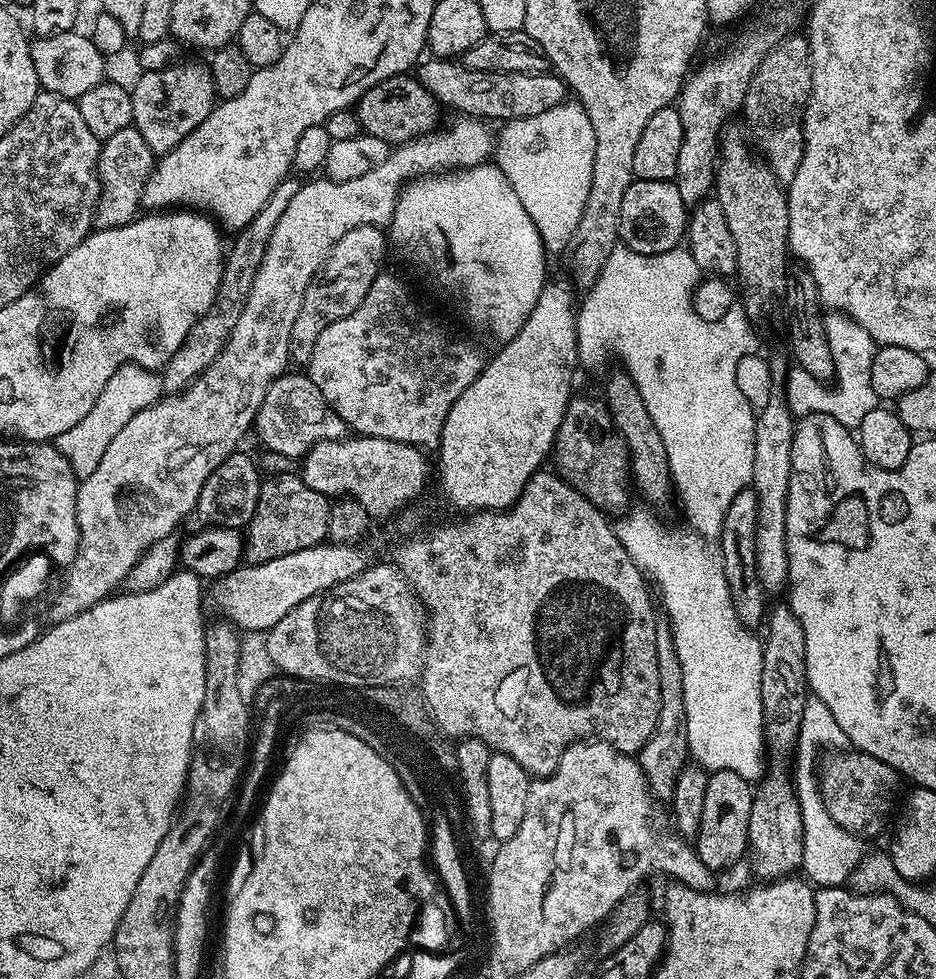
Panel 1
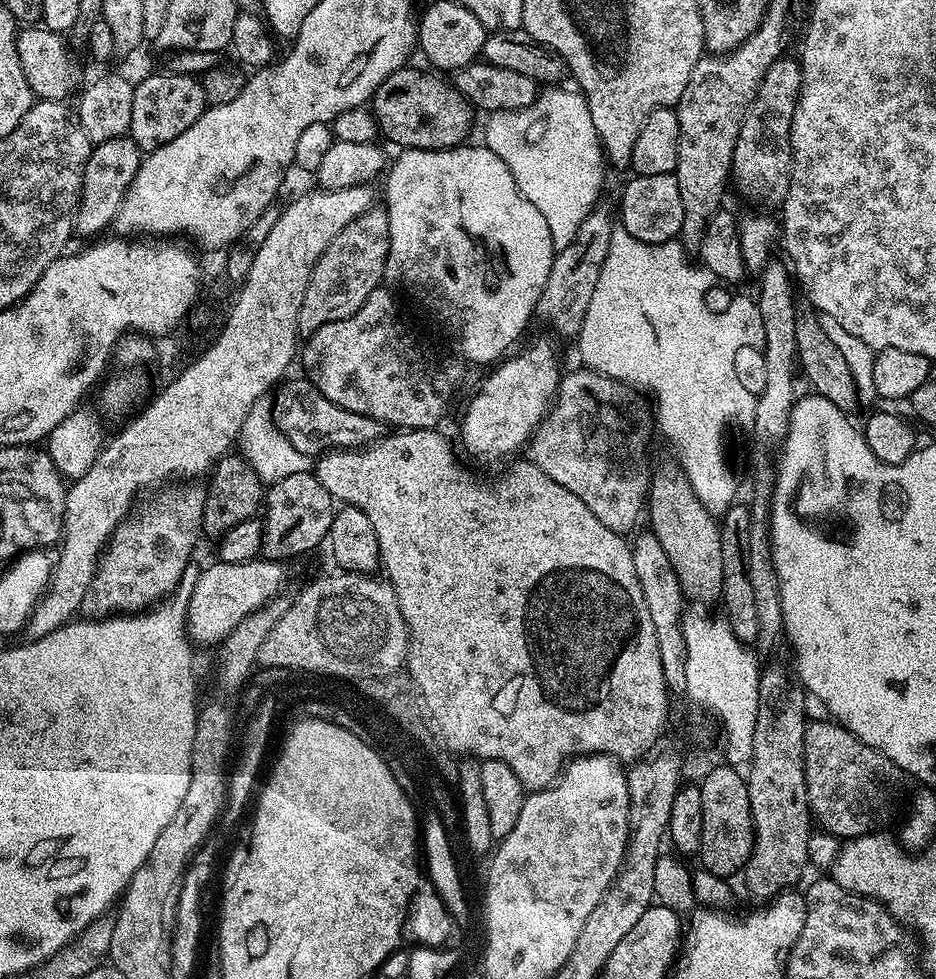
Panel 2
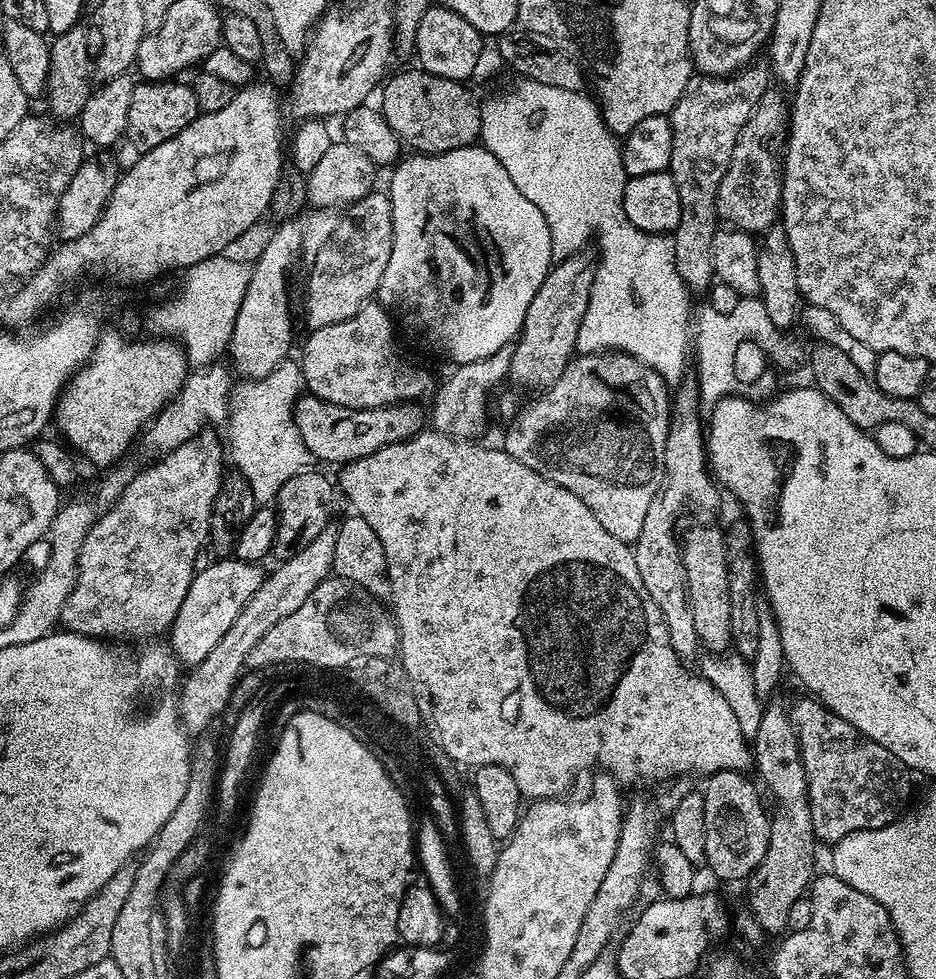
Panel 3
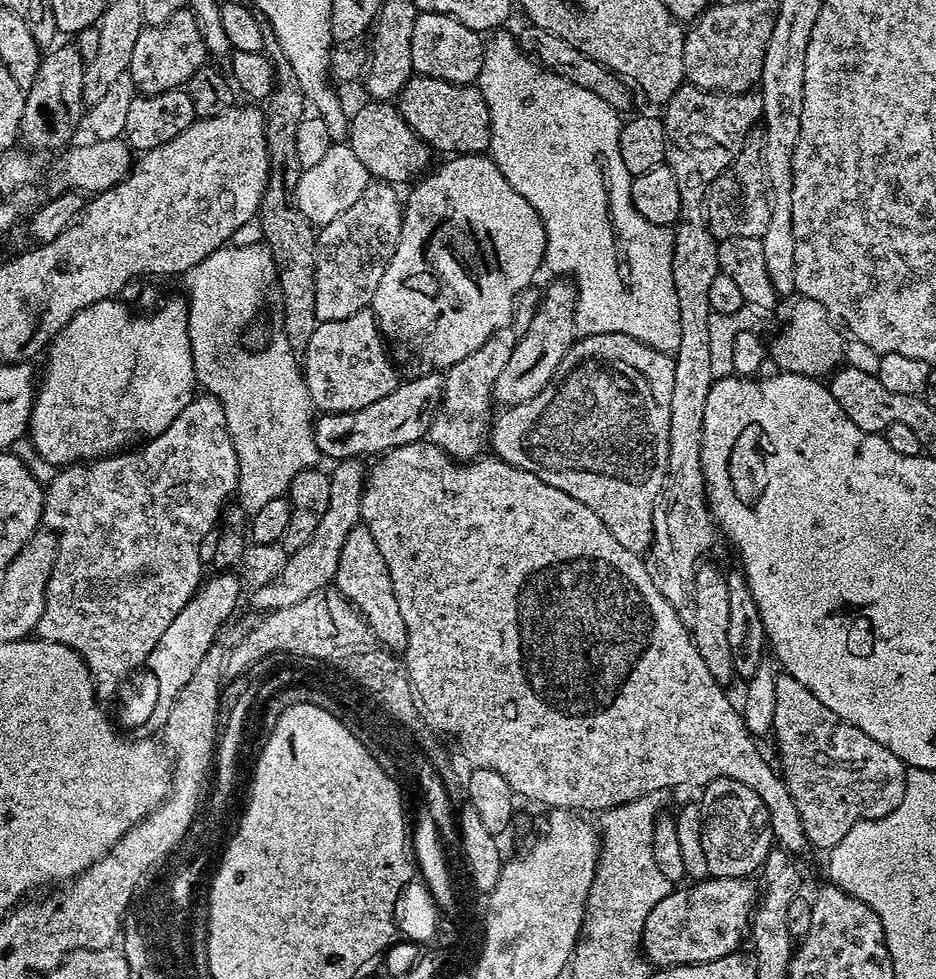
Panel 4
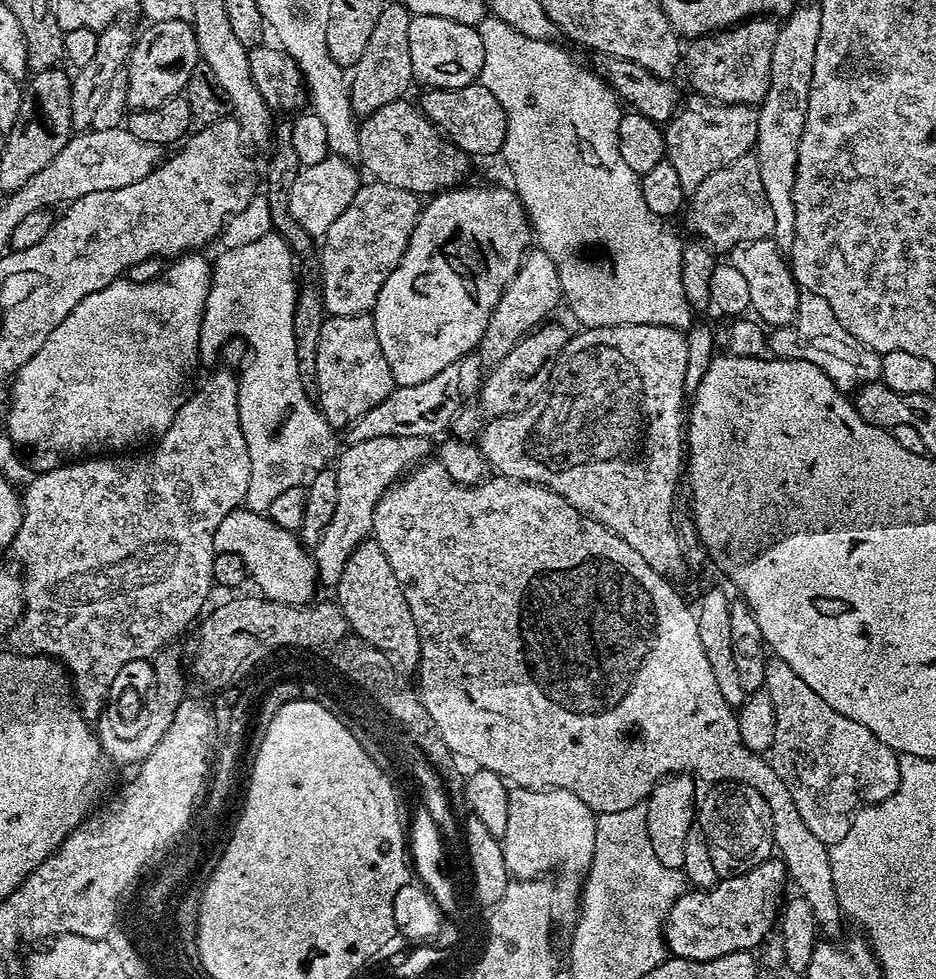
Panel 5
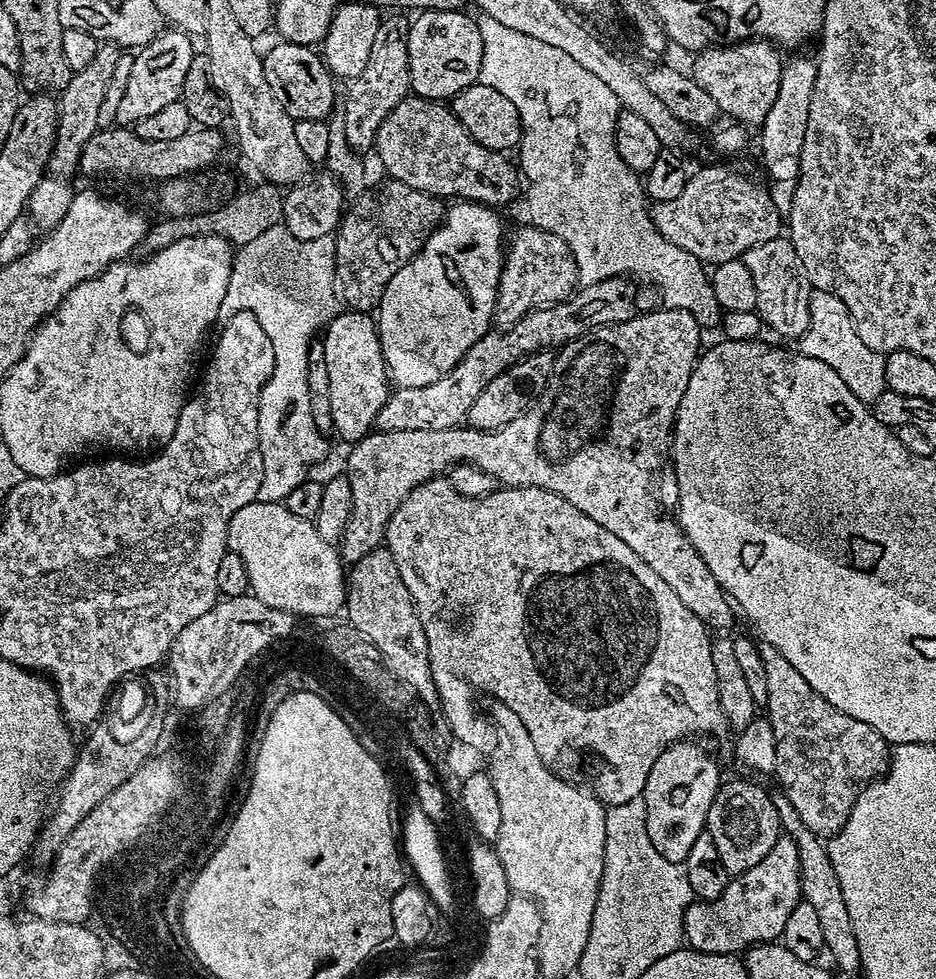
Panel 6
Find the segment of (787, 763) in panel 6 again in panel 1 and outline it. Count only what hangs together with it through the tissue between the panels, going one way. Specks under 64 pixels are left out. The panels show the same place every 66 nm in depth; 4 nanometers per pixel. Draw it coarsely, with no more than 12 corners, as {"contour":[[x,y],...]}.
{"contour":[[848,750],[819,765],[830,818],[861,838],[887,829],[898,774]]}

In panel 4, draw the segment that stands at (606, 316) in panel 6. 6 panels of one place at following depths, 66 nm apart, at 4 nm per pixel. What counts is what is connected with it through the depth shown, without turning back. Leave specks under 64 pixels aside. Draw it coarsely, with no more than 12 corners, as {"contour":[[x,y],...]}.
{"contour":[[435,375],[397,383],[357,412],[325,412],[316,445],[332,462],[425,439]]}

